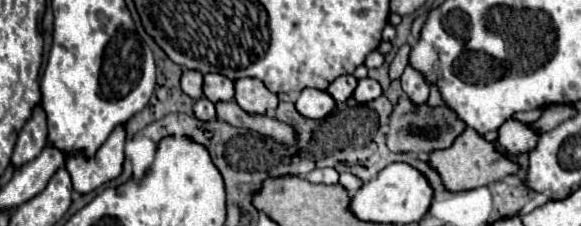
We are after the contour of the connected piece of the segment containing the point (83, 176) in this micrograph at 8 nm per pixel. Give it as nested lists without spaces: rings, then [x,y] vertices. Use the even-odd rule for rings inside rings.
[[[116,127],[94,157],[74,153],[66,159],[66,169],[72,179],[72,189],[90,193],[122,173],[124,163],[124,127]]]

